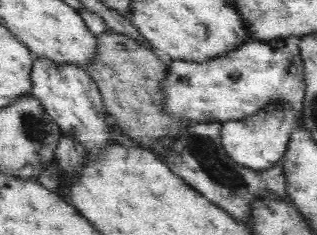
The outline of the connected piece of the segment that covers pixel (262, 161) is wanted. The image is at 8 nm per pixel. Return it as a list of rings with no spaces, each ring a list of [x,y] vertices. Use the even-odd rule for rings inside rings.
[[[273,107],[241,121],[220,122],[220,138],[226,156],[251,171],[273,170],[284,158],[294,127],[292,113],[284,107]]]

